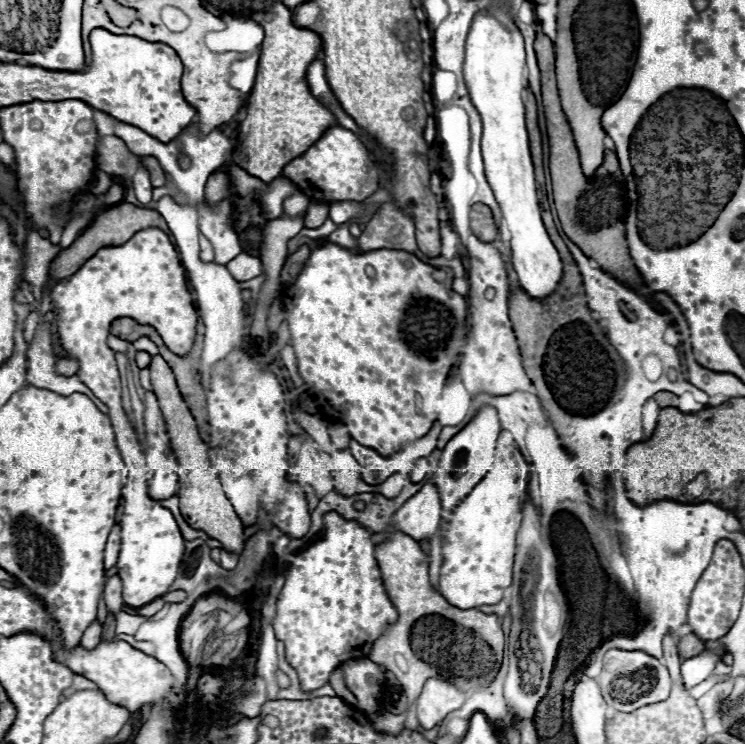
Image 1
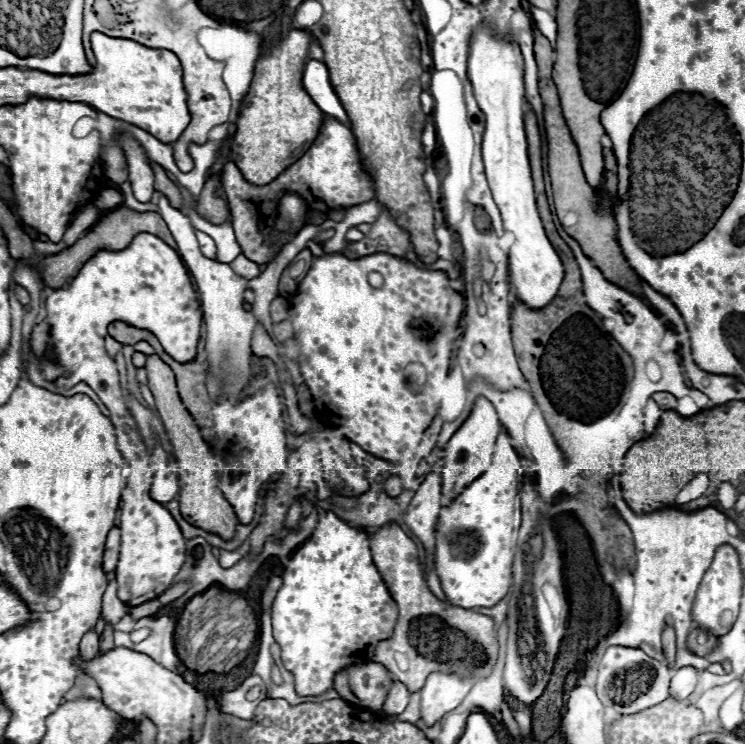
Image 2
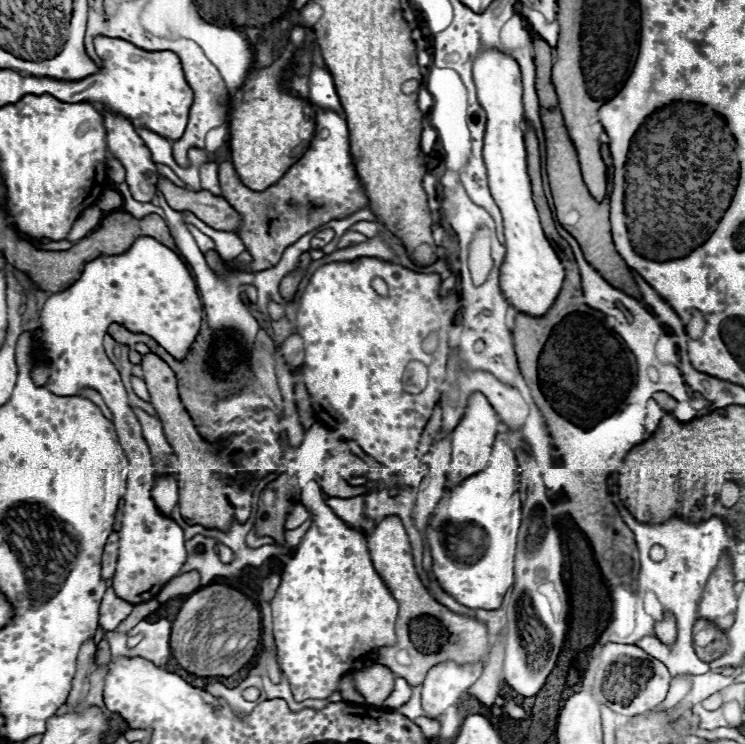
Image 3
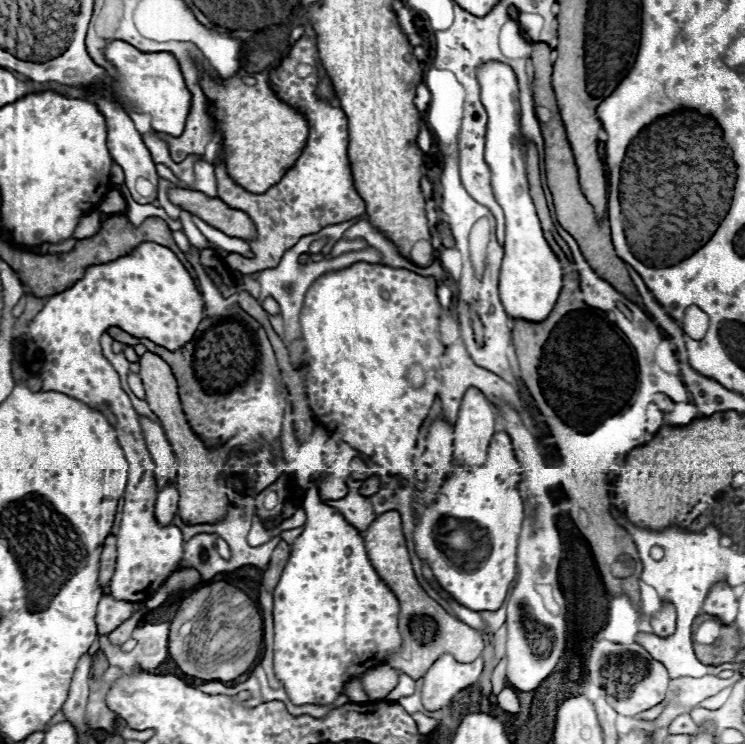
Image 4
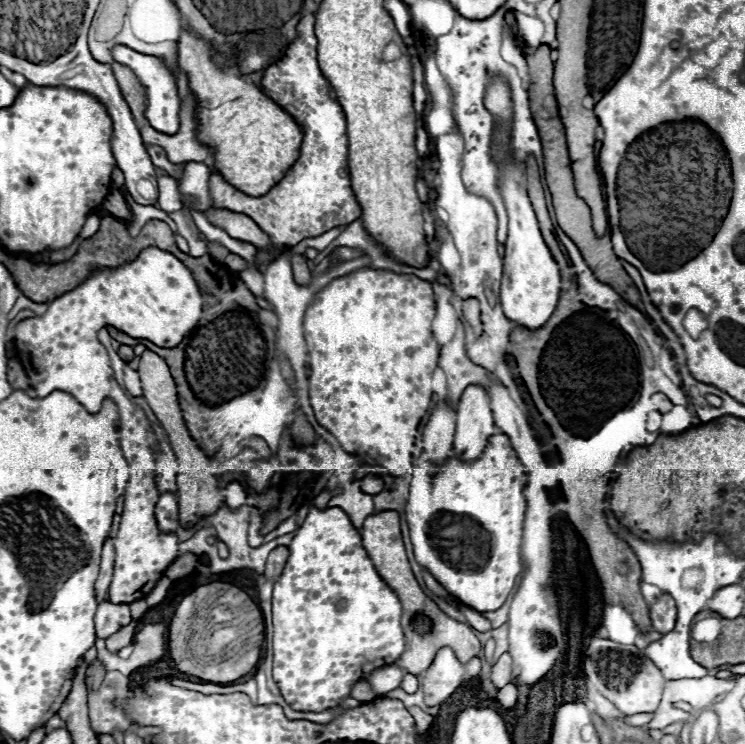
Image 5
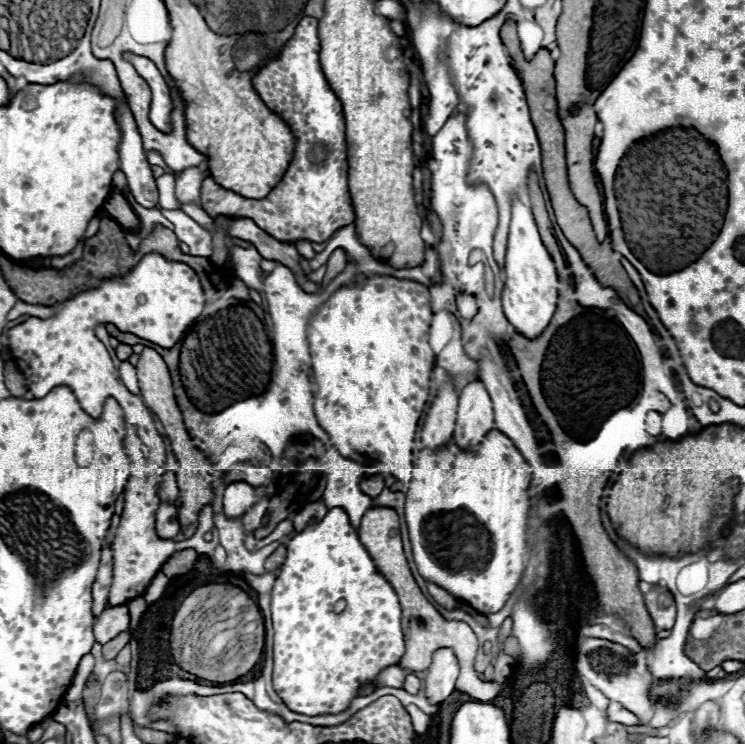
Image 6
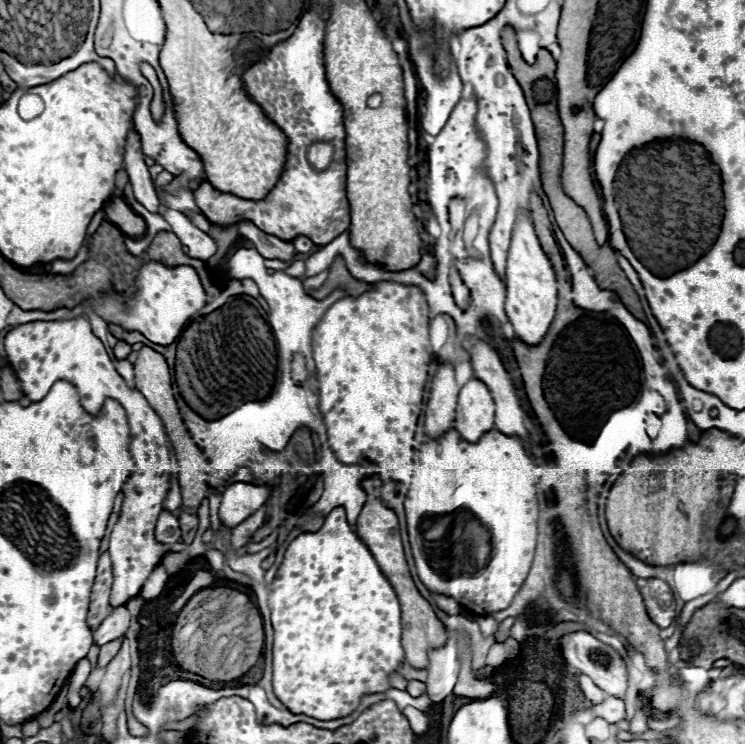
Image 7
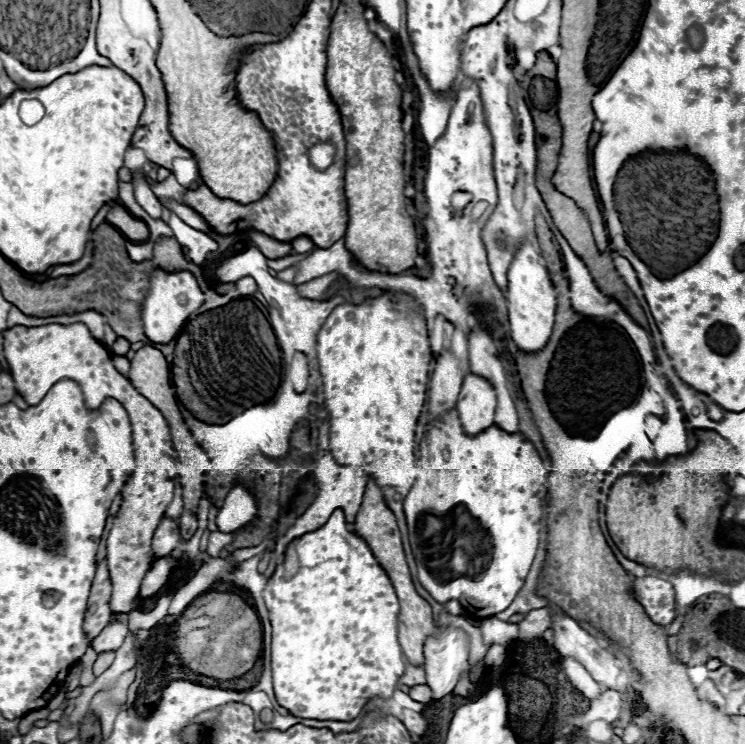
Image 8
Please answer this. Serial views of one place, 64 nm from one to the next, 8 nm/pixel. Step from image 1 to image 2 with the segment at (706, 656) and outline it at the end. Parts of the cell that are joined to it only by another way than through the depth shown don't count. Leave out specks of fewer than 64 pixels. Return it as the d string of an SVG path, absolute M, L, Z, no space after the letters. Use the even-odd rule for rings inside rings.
M682 666L676 670L672 684L670 684L670 694L674 694L676 698L688 698L690 692L696 688L698 684L698 676L704 670L698 670L694 666Z

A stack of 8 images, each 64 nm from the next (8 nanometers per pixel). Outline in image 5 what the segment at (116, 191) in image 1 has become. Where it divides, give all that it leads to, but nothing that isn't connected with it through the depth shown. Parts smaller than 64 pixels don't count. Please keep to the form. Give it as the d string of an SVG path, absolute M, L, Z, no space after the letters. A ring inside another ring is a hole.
M112 190L112 192L106 196L102 208L104 208L106 212L110 212L110 214L116 214L116 218L130 220L130 210L128 210L128 206L124 204L124 198L120 196L120 192L116 192L116 190Z

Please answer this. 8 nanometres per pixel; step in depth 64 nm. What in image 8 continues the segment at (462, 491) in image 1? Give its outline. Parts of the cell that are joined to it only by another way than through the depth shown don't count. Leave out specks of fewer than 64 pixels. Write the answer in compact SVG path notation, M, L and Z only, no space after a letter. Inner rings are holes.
M468 374L464 378L456 404L464 432L468 436L476 436L486 428L494 426L494 408L496 408L496 394L492 386L488 386L484 378Z

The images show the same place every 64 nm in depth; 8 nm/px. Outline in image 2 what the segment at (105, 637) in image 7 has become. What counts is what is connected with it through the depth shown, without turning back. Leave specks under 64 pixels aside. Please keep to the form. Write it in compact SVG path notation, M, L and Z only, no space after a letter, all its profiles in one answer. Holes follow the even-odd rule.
M112 580L104 592L104 600L102 600L102 614L104 614L104 620L110 622L110 624L116 624L122 616L128 614L128 604L122 602L118 598L118 584L116 580Z

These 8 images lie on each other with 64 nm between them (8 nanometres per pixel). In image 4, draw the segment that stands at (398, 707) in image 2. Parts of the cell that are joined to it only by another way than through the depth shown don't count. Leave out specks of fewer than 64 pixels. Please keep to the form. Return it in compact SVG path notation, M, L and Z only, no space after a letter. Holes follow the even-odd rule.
M400 674L400 678L398 678L398 686L388 694L388 698L386 698L386 702L398 702L400 698L404 698L404 696L410 696L412 692L414 692L414 680L412 678L408 678L406 674Z

